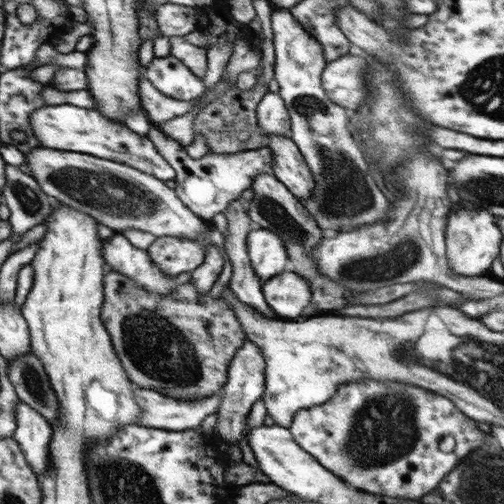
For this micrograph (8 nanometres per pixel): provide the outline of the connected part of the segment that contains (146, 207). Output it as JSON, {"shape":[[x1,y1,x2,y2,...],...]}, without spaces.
{"shape":[[36,147,32,152,28,152,25,164,44,194,80,212,90,213,100,224,115,232,137,228,157,237,170,235,199,240,206,248,204,251,208,251,211,246,208,240,211,223,196,216,175,189,169,188,164,181,131,166,80,152,44,147]]}

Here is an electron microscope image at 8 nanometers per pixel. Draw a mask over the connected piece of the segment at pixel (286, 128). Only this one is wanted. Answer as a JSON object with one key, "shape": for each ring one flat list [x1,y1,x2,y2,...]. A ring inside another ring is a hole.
{"shape":[[268,91,257,106,257,121,263,134,283,134,289,136,291,133,291,122,285,102,278,93]]}

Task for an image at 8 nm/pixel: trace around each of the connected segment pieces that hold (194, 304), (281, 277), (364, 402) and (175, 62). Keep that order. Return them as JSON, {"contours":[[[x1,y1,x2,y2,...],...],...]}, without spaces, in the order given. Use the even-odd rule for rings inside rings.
{"contours":[[[114,270,104,276,102,324,134,385,180,401,196,401,222,391,228,383,229,365,248,338,223,294,214,299,188,282,162,296]],[[282,271,262,285,266,302,278,318,294,321,304,312,313,294,310,285,294,271]],[[362,380,362,382,342,384,342,386,338,388,338,392,325,404,298,411,298,414,296,414,294,420,292,420,289,431,294,438,294,442,296,442,302,450,309,452,324,468,327,468,332,474,335,474,349,486,359,489,360,491,365,491,366,493,412,500,420,499,422,496,434,491,434,488,438,488,438,483,441,482,445,475,460,463,466,455,469,455,475,448,482,446,490,439,494,439,491,434,485,434,482,430,478,429,476,422,472,418,465,416,448,398,438,396,434,394,434,392,424,390,424,388,418,388,418,386,400,384,398,382,376,382,376,380],[446,436,452,436,455,440,455,446,452,452,440,451,438,447,440,446,440,440]],[[171,54,164,58,154,57,146,67,145,76,156,90,176,100,196,100,207,90,202,78,196,76,181,60]]]}

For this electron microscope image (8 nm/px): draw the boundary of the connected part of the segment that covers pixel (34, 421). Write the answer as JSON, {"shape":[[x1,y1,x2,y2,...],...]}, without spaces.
{"shape":[[18,400,16,431,14,431,13,438,25,453,29,467,33,469,39,479,42,478,45,470,51,468,50,450,53,427,37,409,30,408,30,405]]}

